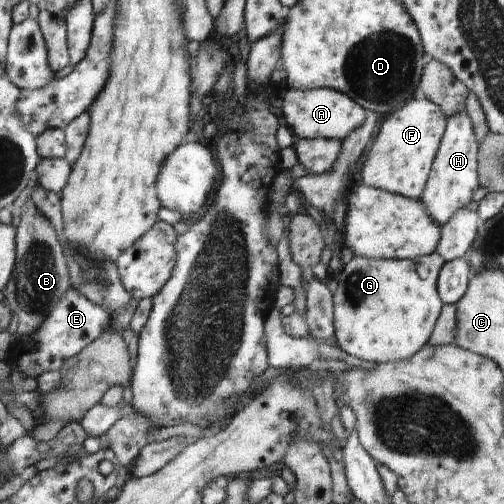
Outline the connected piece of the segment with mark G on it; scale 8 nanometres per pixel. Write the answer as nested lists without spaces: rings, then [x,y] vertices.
[[[436,252],[413,259],[368,259],[354,255],[337,278],[334,334],[338,346],[360,360],[400,362],[410,359],[431,340],[443,310],[439,273],[446,260]]]

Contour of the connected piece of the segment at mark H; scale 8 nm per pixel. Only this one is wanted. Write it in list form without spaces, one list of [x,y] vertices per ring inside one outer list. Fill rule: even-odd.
[[[466,110],[447,116],[447,126],[440,142],[431,174],[420,198],[432,219],[446,224],[452,214],[472,201],[474,192],[480,187],[479,181],[479,141],[474,124]]]

